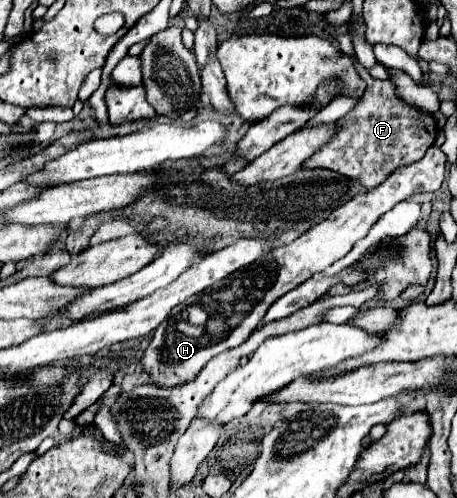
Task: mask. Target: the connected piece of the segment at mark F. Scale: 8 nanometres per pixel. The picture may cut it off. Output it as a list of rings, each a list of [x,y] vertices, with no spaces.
[[[353,57],[355,69],[365,79],[367,89],[359,105],[341,119],[341,131],[337,139],[323,147],[305,163],[305,167],[325,167],[333,169],[349,179],[359,181],[367,189],[377,187],[393,167],[401,167],[401,163],[413,163],[425,155],[425,151],[435,143],[439,127],[433,113],[419,111],[417,107],[407,105],[395,91],[393,81],[373,79],[369,71]]]

